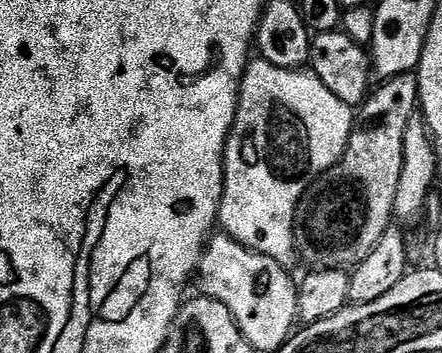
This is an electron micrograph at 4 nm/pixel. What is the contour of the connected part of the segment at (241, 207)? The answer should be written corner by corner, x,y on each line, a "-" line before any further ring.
261,58
251,59
238,88
238,109
222,154
222,201
218,207
221,231
253,252
290,266
296,260
294,210
299,195
342,157
355,123
355,109
340,102
313,70
281,68

